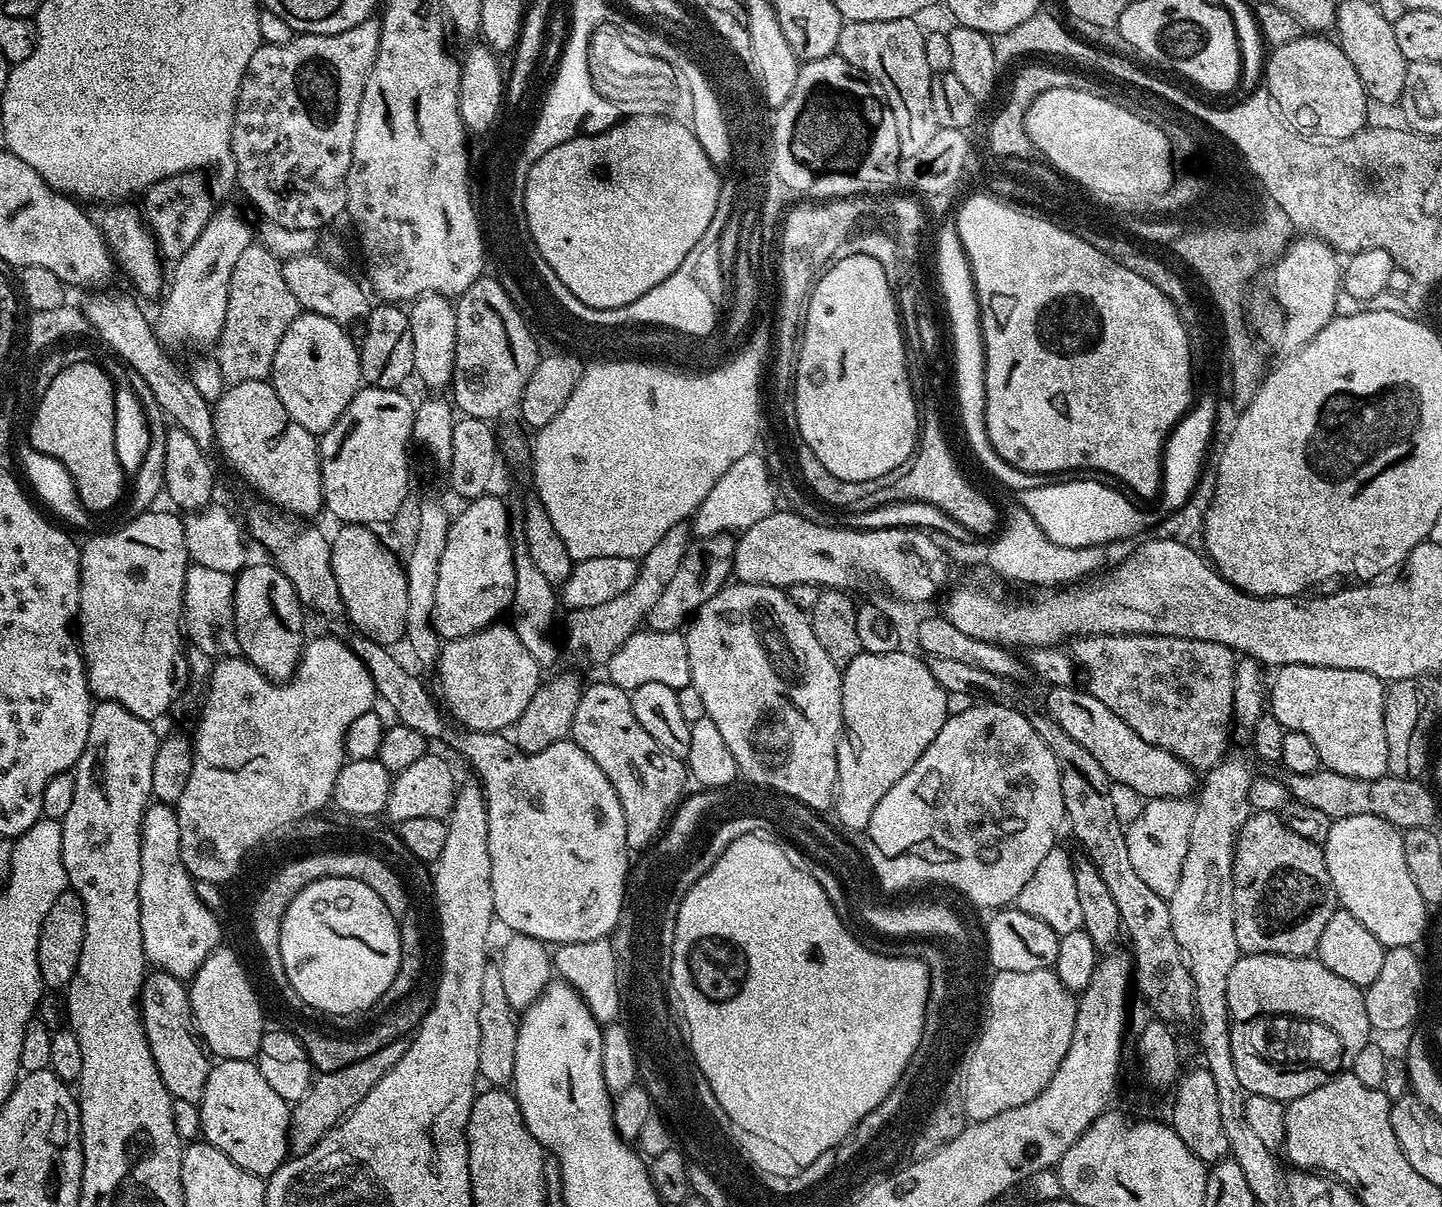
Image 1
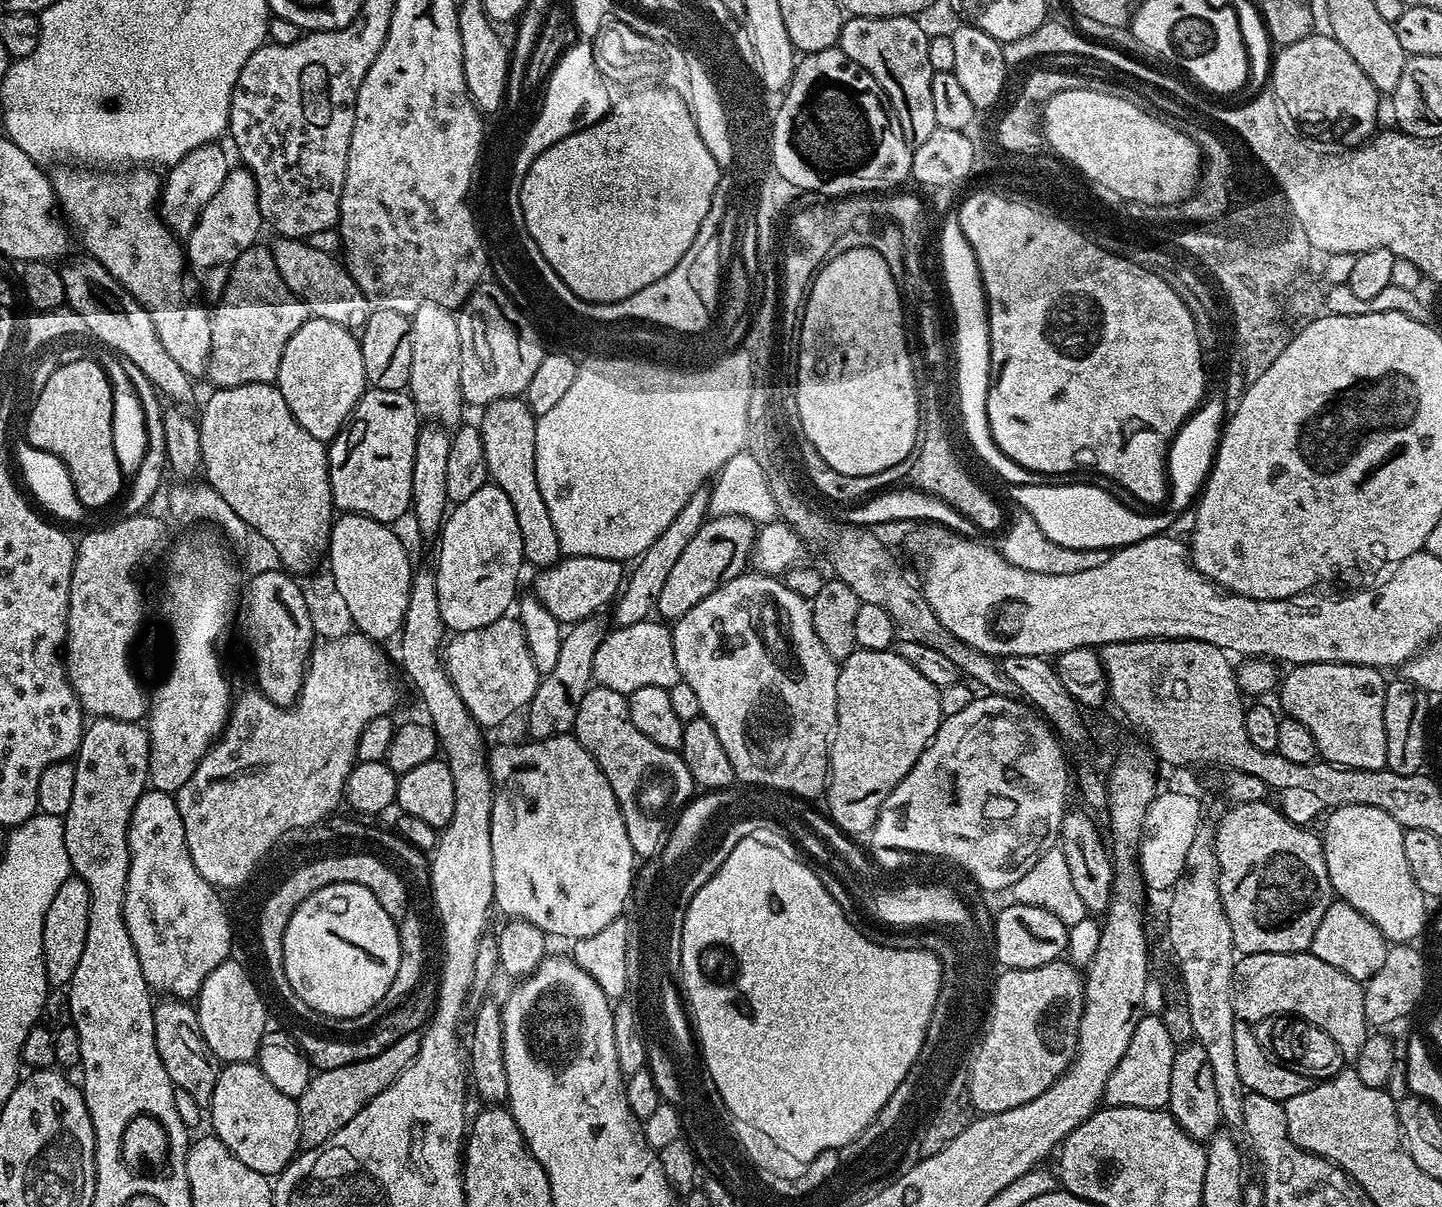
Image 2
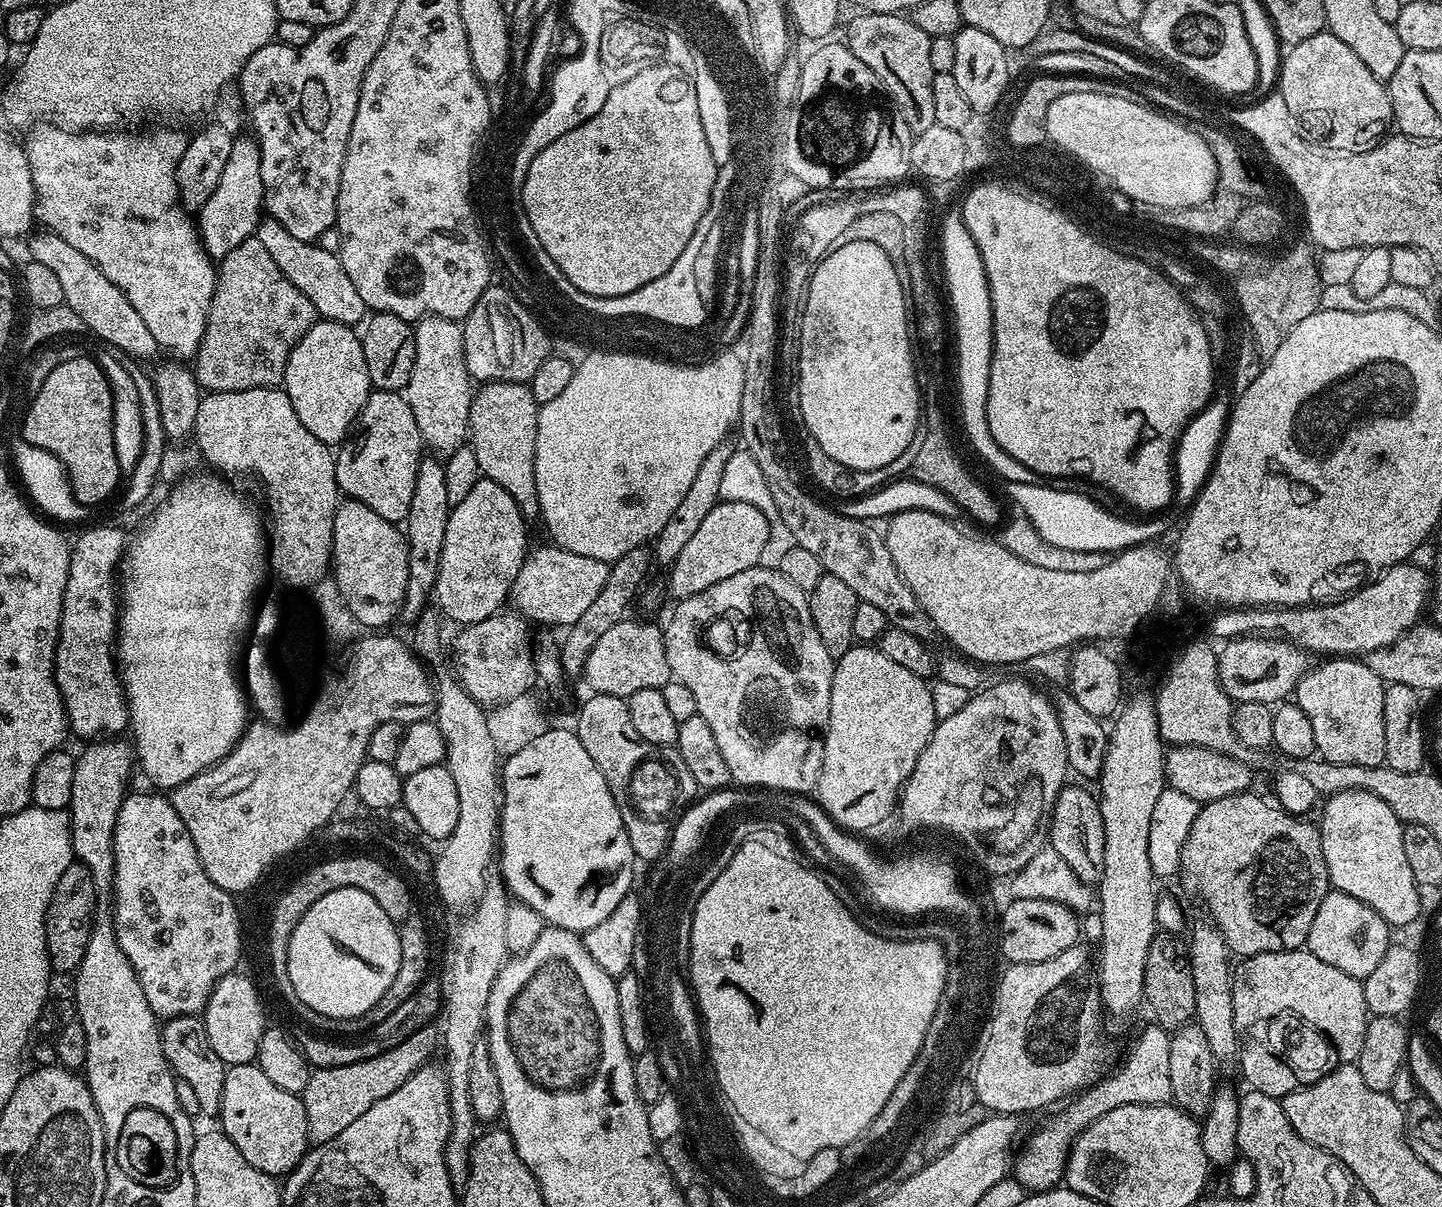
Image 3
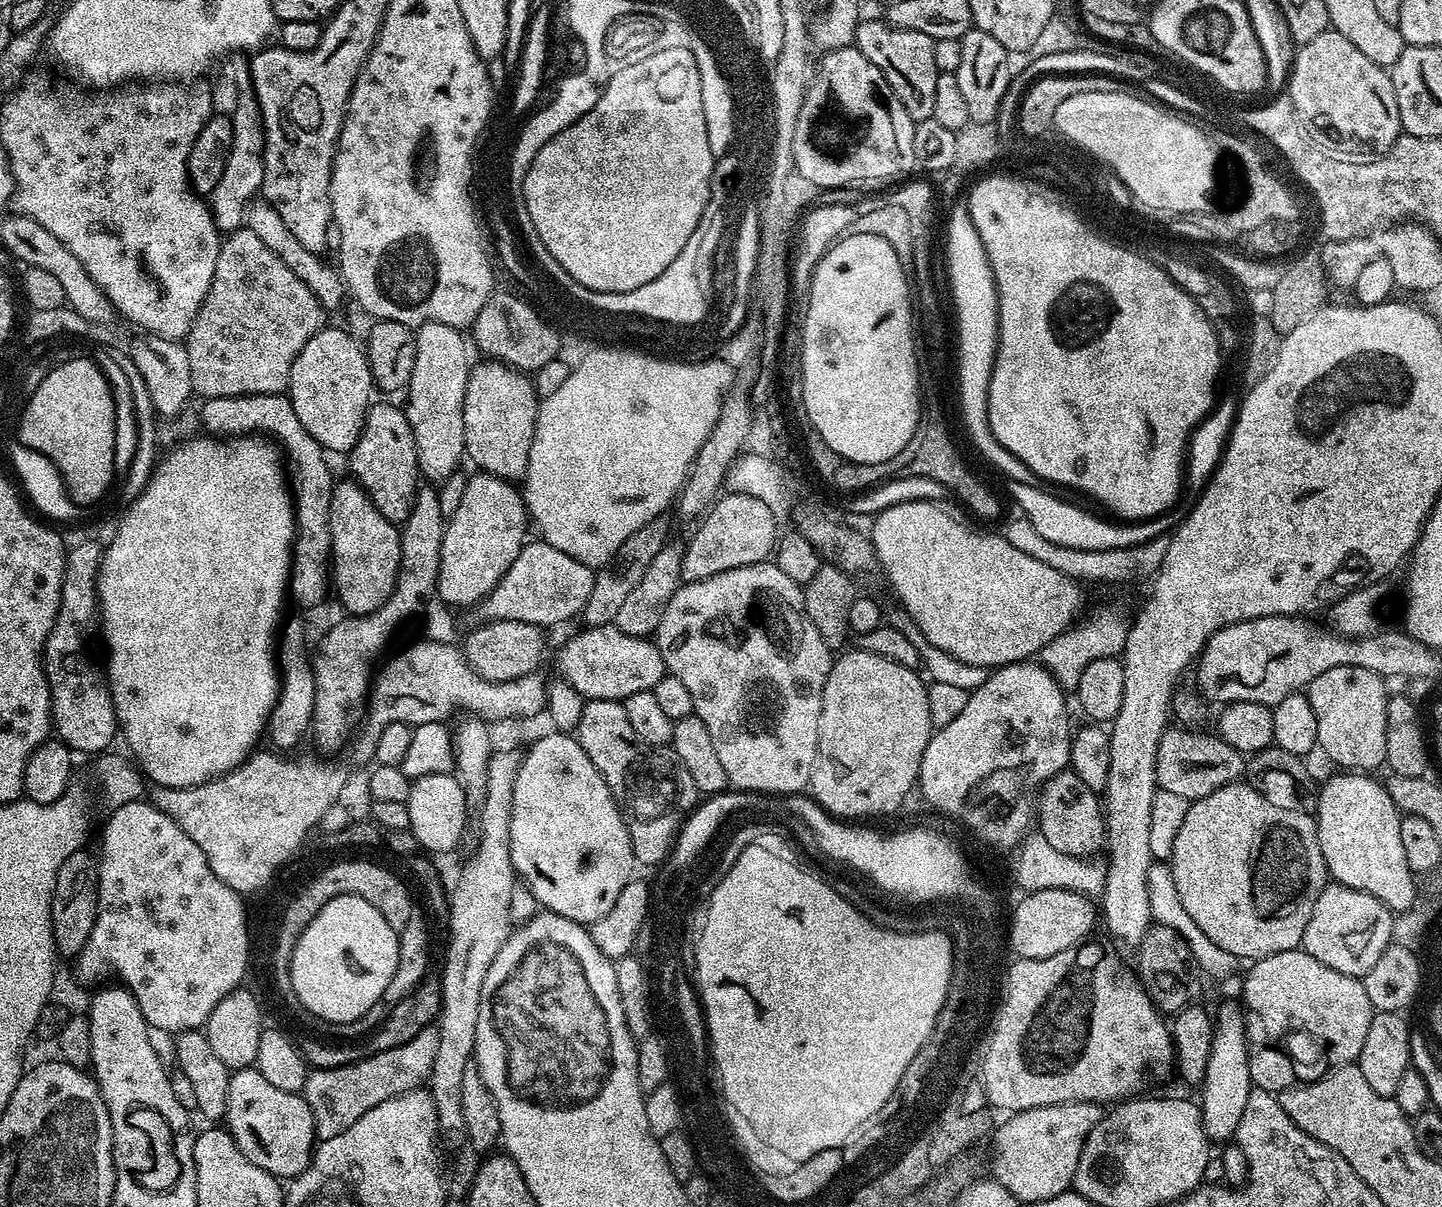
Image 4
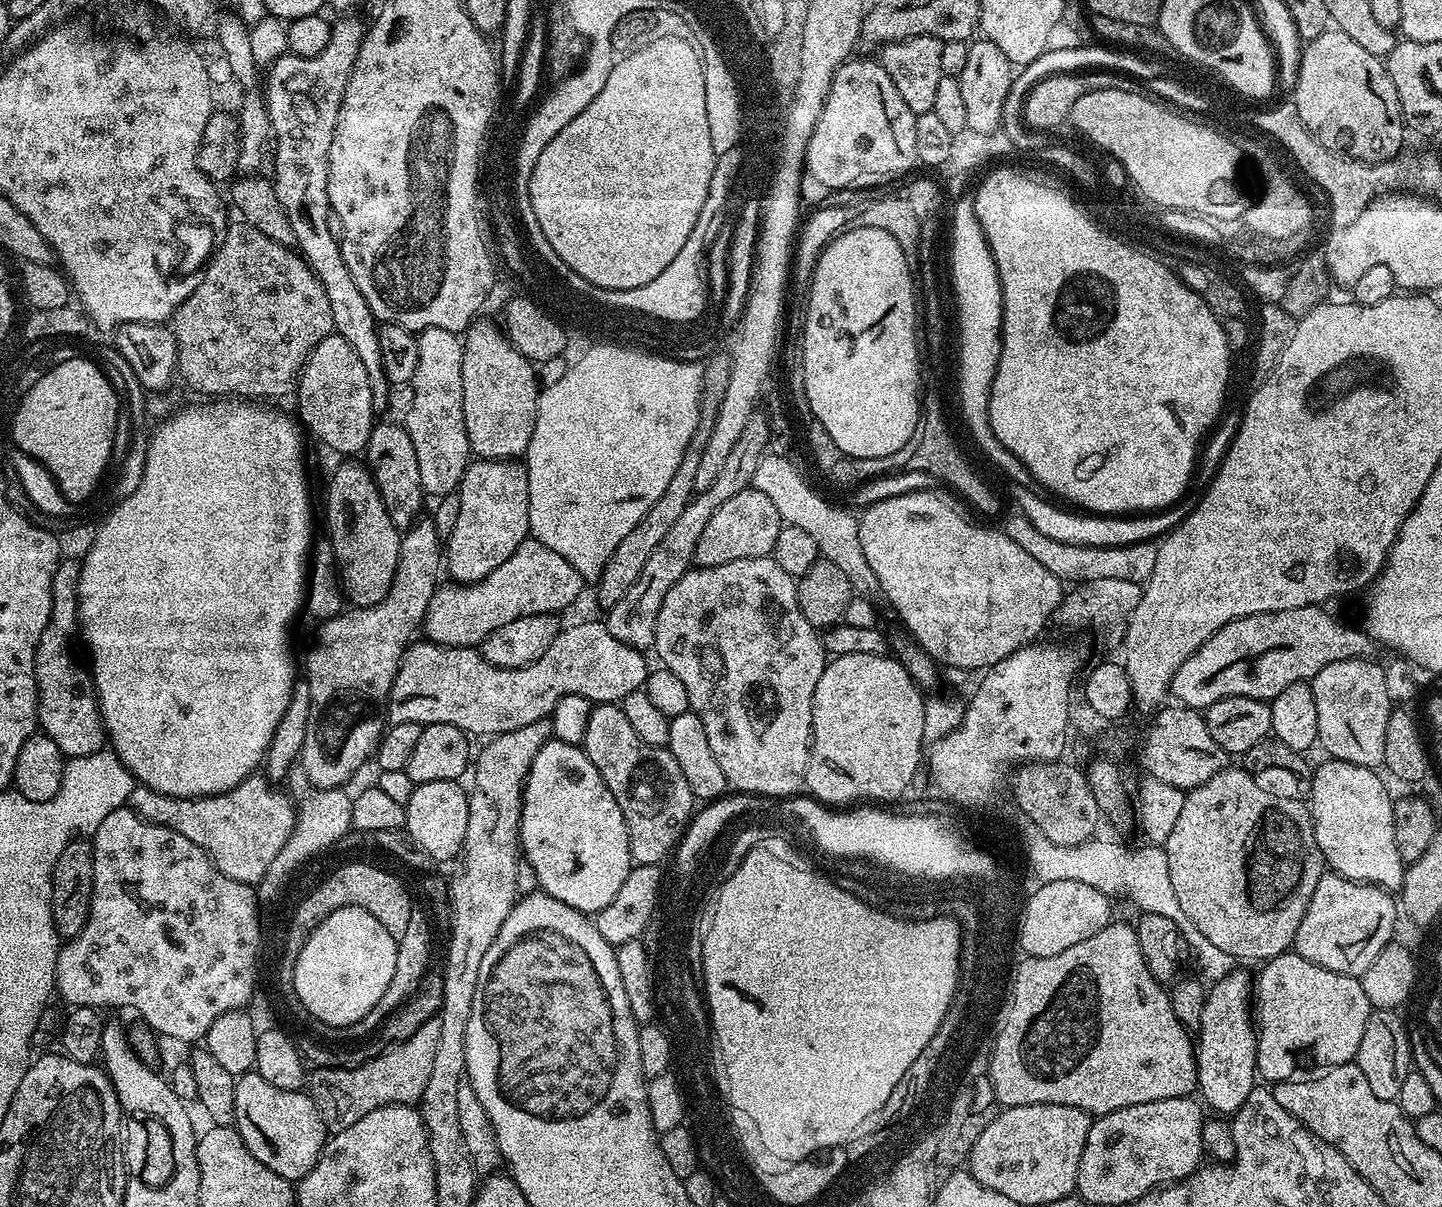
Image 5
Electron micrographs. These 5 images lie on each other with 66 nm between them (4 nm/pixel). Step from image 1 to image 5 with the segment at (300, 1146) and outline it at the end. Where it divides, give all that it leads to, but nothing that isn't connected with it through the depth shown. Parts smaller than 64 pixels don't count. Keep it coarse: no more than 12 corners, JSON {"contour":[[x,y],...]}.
{"contour":[[439,1019],[355,1066],[306,1076],[335,1134],[430,1082]]}

